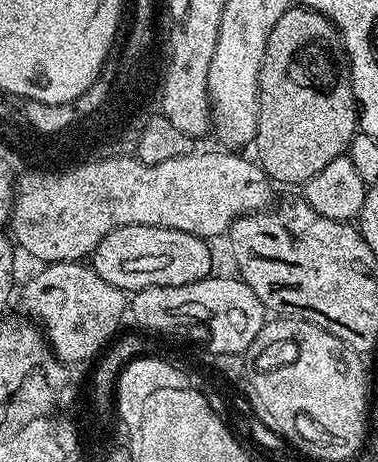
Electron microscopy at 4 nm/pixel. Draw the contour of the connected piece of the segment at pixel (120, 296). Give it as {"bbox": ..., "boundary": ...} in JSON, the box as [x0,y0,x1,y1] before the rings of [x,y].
{"bbox":[18,260,126,363],"boundary":[[[71,260],[70,262],[58,262],[57,264],[44,264],[41,267],[41,272],[36,272],[28,281],[24,284],[24,289],[19,289],[18,300],[20,296],[20,304],[24,307],[23,315],[25,317],[31,318],[39,327],[42,329],[42,335],[47,340],[51,352],[57,356],[58,359],[64,360],[67,363],[76,361],[77,359],[82,359],[84,356],[88,356],[91,353],[95,358],[101,355],[102,349],[121,331],[120,319],[125,319],[126,316],[126,293],[123,288],[115,288],[110,286],[110,282],[106,282],[106,278],[102,278],[93,270],[87,263],[77,262]]]}

